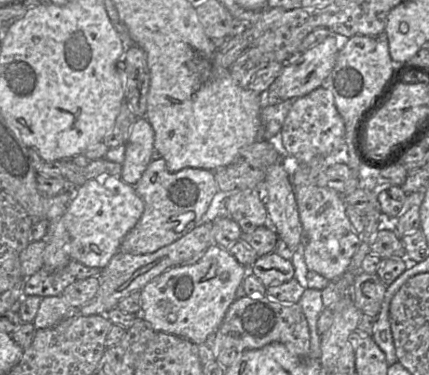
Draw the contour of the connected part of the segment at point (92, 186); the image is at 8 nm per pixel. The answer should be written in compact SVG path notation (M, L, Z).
M98 176L74 189L62 218L68 230L68 255L71 260L103 269L119 251L121 241L136 225L144 211L144 201L134 186L119 176Z

